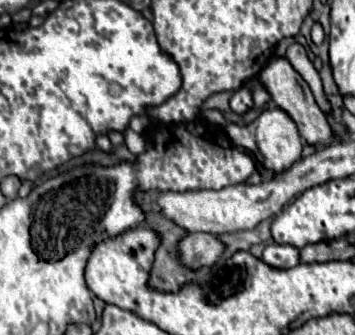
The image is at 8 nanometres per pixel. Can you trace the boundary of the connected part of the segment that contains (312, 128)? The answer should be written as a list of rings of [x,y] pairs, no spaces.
[[[272,56],[272,60],[266,64],[266,68],[262,68],[262,72],[258,74],[258,80],[264,84],[264,88],[268,90],[272,102],[284,110],[298,126],[298,132],[300,136],[308,142],[308,144],[314,144],[314,146],[328,146],[334,136],[332,136],[332,130],[330,130],[330,124],[326,122],[326,116],[324,112],[320,110],[320,106],[316,104],[310,88],[306,88],[306,82],[302,80],[302,76],[292,70],[290,62],[284,58],[284,56]]]

